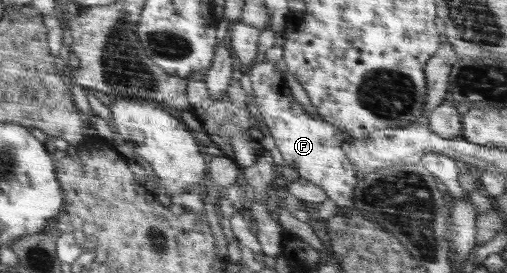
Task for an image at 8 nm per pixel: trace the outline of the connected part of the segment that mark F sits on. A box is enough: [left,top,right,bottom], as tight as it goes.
[247,59,361,213]

